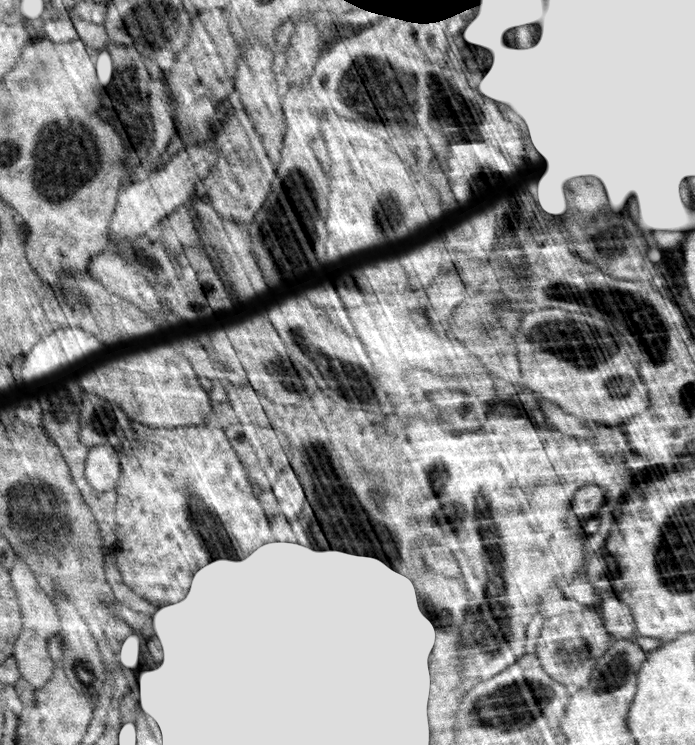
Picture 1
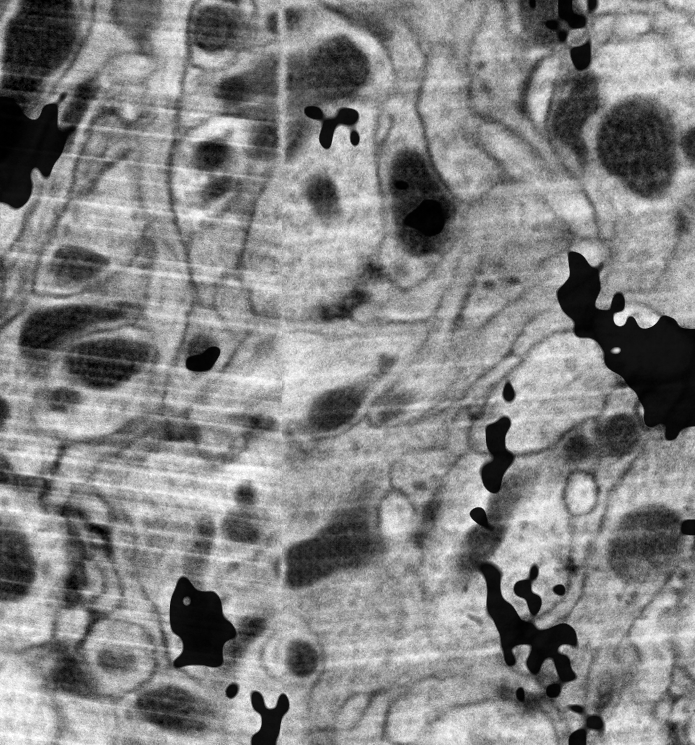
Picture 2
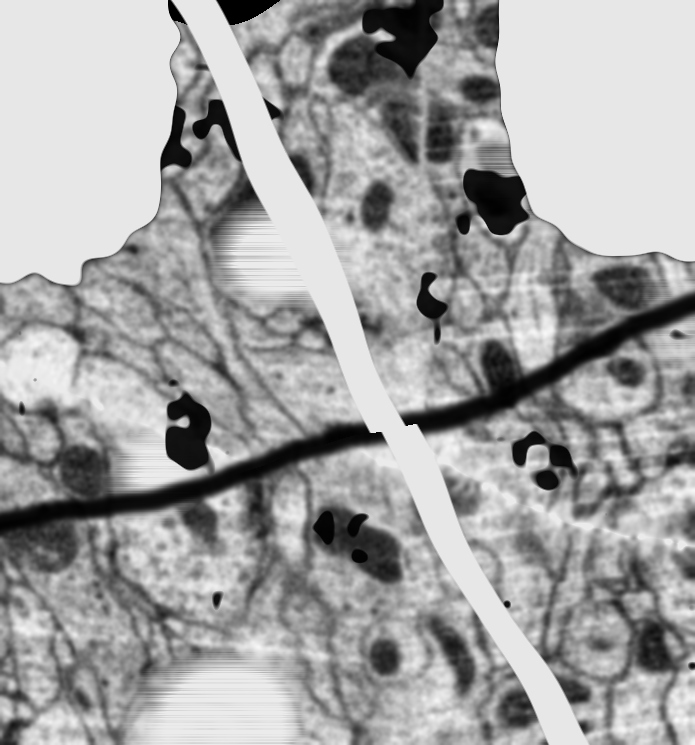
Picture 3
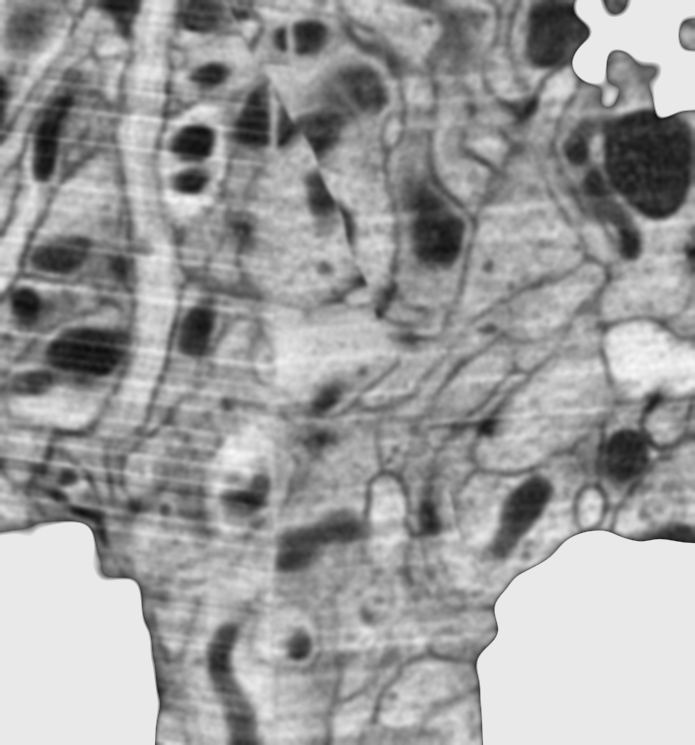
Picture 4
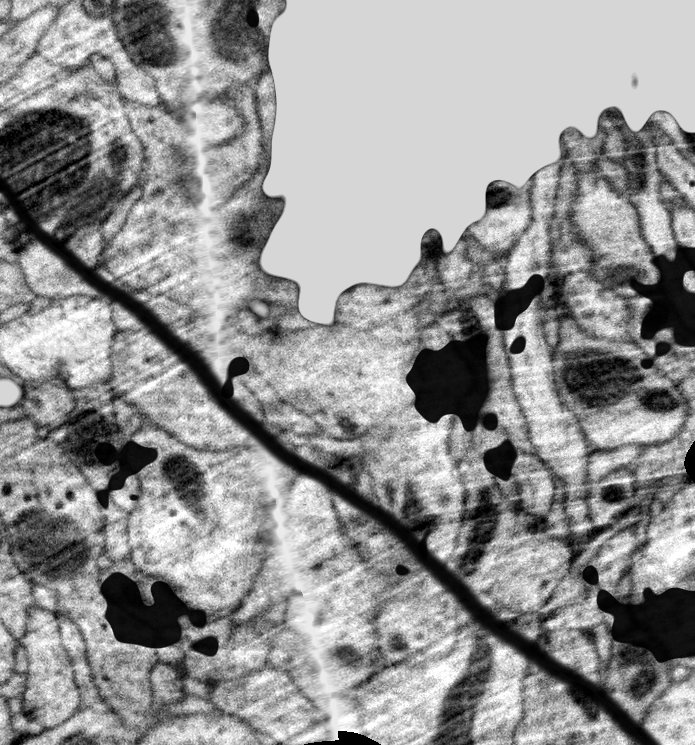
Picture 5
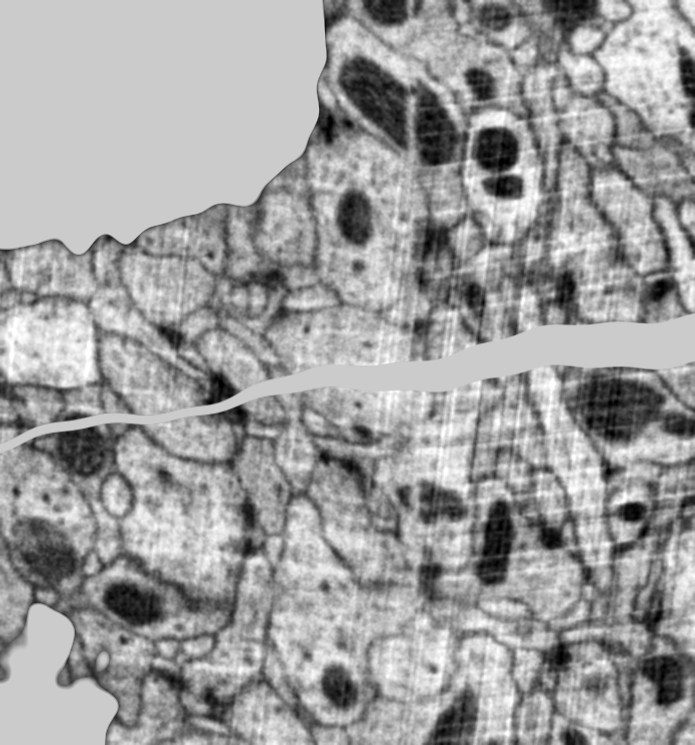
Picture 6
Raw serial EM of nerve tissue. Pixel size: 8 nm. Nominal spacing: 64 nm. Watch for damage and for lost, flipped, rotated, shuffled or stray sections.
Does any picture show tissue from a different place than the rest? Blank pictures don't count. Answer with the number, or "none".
none

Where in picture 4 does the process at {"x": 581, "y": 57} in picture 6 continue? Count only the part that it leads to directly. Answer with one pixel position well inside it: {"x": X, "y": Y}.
{"x": 110, "y": 71}

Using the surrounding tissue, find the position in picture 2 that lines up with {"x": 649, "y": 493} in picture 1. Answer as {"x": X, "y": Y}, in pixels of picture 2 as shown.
{"x": 40, "y": 505}

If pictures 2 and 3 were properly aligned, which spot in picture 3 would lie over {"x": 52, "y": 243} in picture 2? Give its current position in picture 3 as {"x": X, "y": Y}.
{"x": 649, "y": 260}

